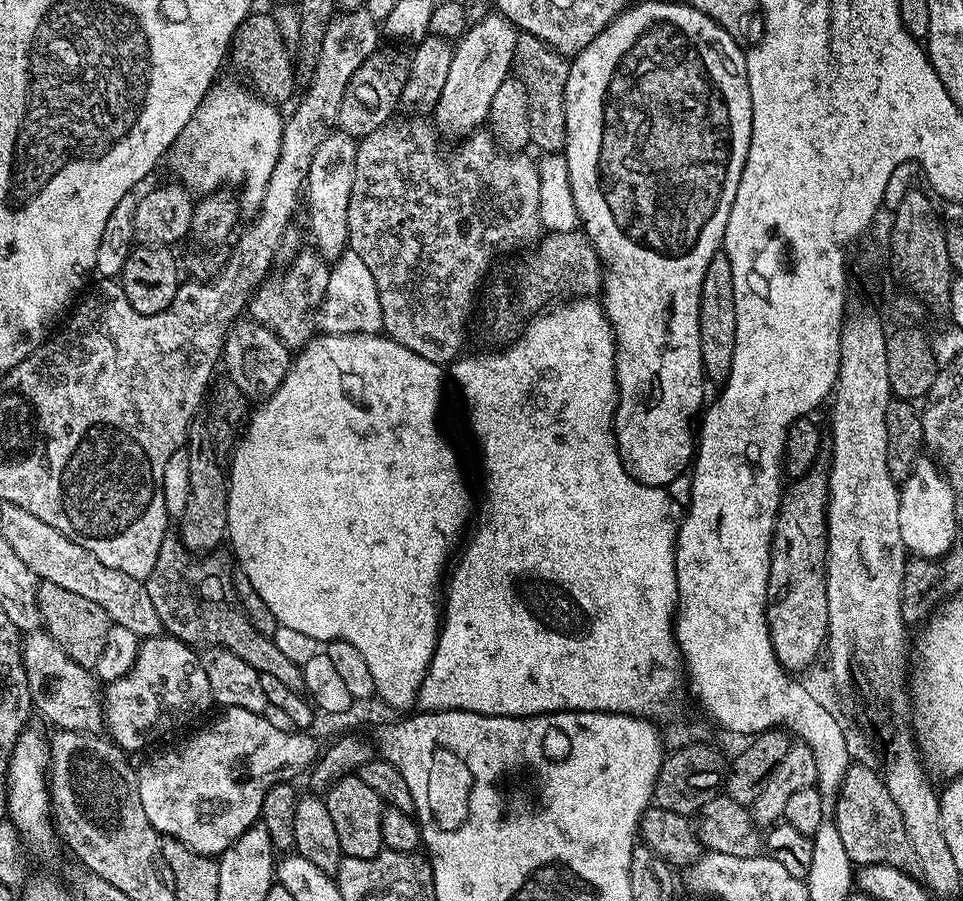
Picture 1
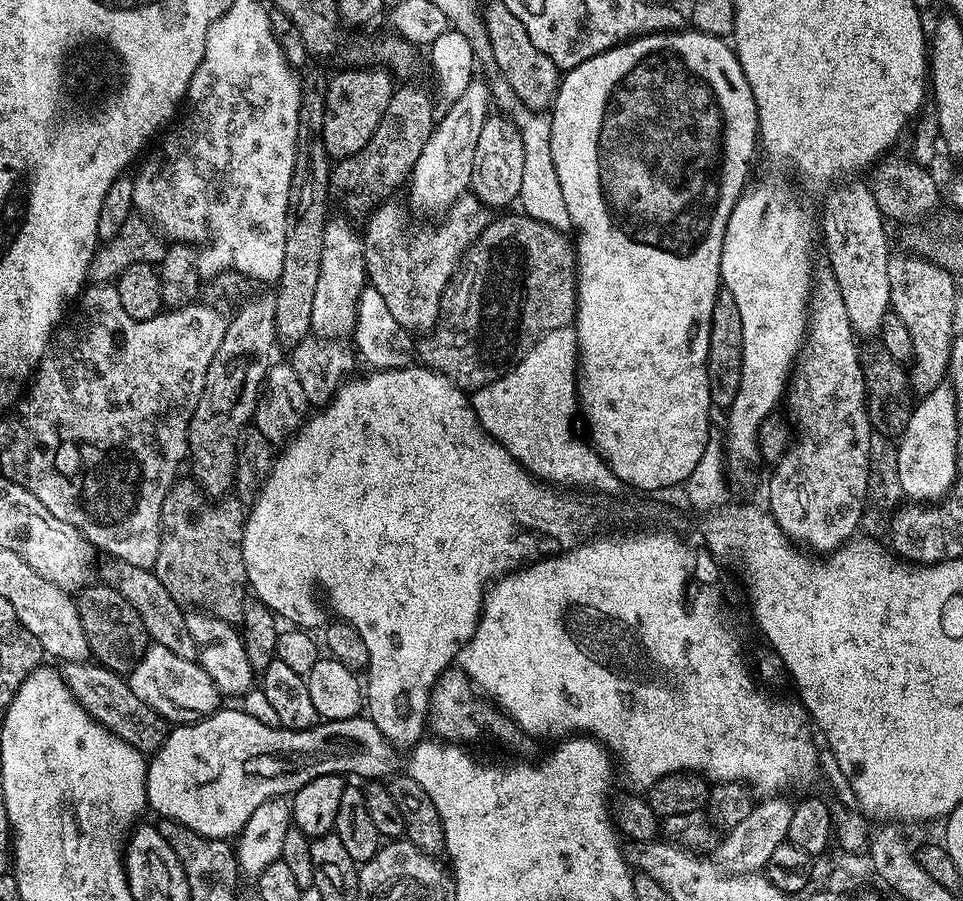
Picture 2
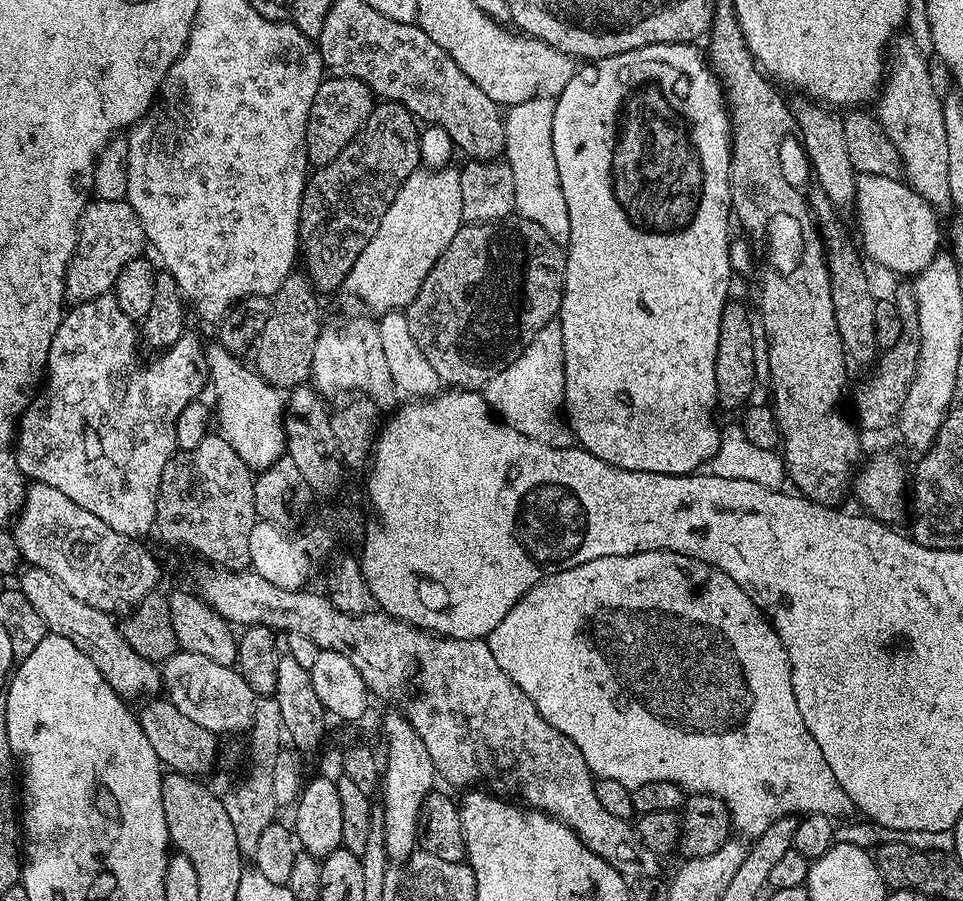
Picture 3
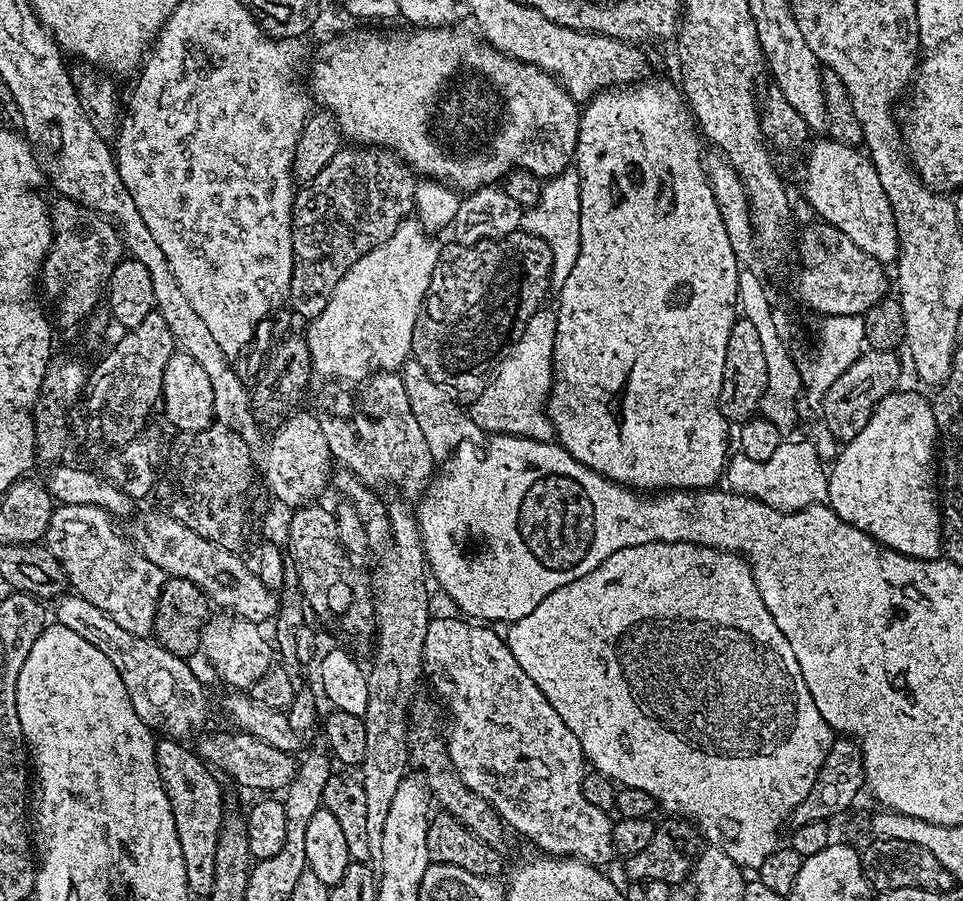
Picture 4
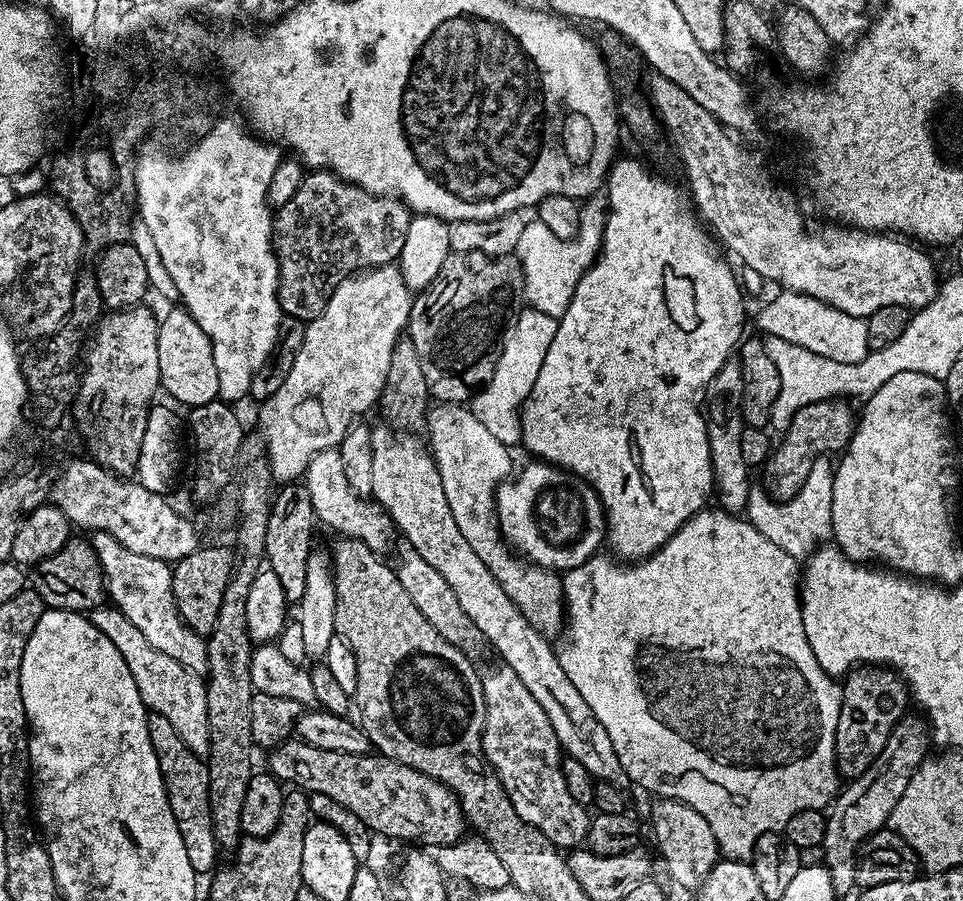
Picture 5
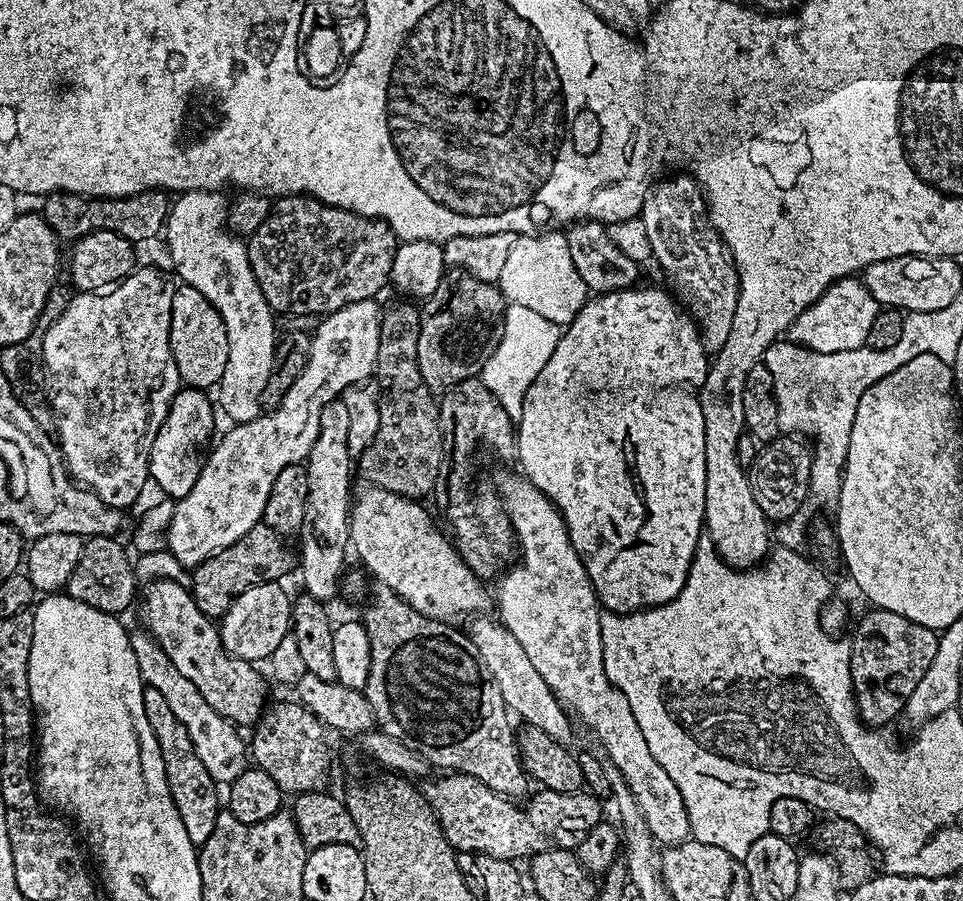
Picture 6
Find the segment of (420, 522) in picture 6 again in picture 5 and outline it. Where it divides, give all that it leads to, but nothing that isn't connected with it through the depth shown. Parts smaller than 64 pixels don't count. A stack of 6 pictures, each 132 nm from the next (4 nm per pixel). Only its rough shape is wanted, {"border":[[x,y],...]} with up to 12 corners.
{"border":[[334,448],[313,456],[302,483],[323,527],[377,554],[392,519],[358,497]]}

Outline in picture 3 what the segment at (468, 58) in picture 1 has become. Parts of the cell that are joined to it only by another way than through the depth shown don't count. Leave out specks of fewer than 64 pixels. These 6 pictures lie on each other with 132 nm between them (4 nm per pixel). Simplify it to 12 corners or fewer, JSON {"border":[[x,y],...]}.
{"border":[[455,167],[412,172],[347,287],[407,309],[464,223]]}

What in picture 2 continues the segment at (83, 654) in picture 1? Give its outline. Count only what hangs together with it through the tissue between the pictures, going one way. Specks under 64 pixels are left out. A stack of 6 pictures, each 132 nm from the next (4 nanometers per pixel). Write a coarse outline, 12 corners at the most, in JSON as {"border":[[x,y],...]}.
{"border":[[103,582],[78,596],[87,651],[129,667],[150,637],[121,592]]}

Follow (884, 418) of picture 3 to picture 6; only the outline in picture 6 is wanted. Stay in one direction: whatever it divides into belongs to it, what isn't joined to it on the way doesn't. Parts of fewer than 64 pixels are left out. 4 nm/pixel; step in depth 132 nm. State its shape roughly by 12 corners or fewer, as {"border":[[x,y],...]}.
{"border":[[794,434],[767,443],[747,469],[774,524],[803,511],[813,447]]}

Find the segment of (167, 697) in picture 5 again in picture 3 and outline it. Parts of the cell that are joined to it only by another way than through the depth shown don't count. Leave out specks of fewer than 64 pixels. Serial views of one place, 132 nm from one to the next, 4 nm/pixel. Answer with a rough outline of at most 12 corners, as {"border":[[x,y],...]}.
{"border":[[44,568],[18,588],[53,636],[70,638],[125,698],[161,691],[109,613],[74,598]]}

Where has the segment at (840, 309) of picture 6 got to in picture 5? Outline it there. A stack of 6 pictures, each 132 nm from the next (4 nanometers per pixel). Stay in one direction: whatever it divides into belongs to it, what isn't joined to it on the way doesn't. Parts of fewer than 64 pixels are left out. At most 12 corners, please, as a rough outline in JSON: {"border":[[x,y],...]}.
{"border":[[782,290],[763,335],[834,362],[869,355],[867,319]]}

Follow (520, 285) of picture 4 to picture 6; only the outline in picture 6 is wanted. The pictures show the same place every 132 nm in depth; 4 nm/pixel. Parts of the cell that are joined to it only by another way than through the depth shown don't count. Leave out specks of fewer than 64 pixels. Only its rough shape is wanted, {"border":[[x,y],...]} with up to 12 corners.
{"border":[[445,271],[423,301],[418,370],[432,393],[479,377],[502,338],[493,281]]}

